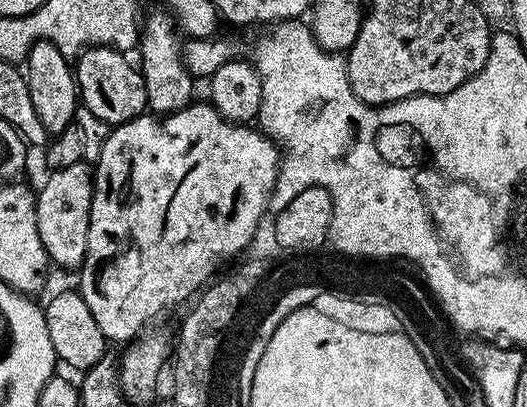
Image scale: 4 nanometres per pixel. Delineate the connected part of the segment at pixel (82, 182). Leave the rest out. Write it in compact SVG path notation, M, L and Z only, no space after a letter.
M82 161L67 169L49 171L45 184L37 197L37 224L39 225L39 241L43 241L43 249L49 254L50 264L66 267L76 272L85 261L87 253L87 235L89 233L89 214L93 205L93 186L95 171L88 162Z

